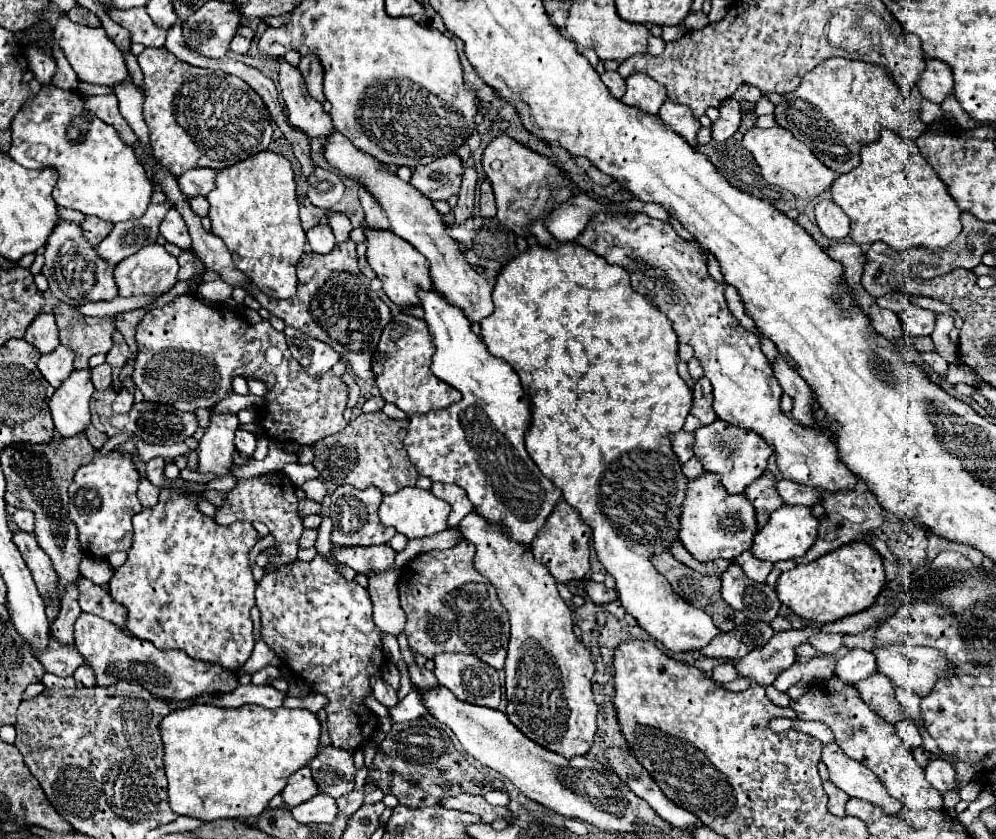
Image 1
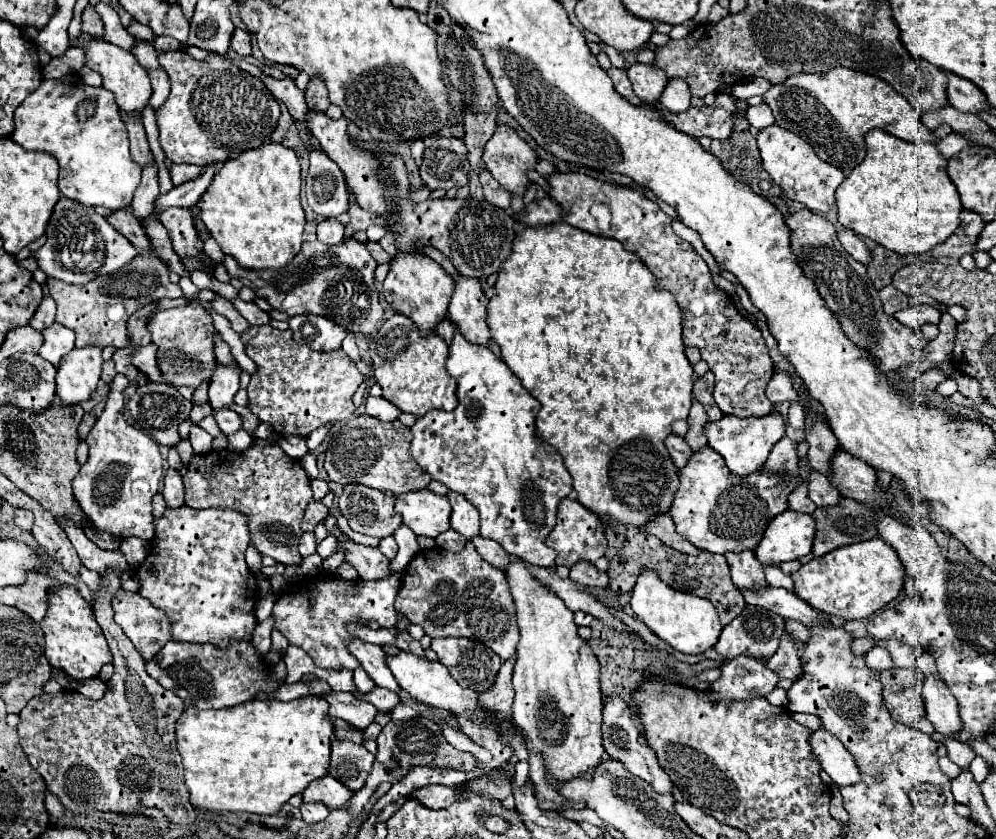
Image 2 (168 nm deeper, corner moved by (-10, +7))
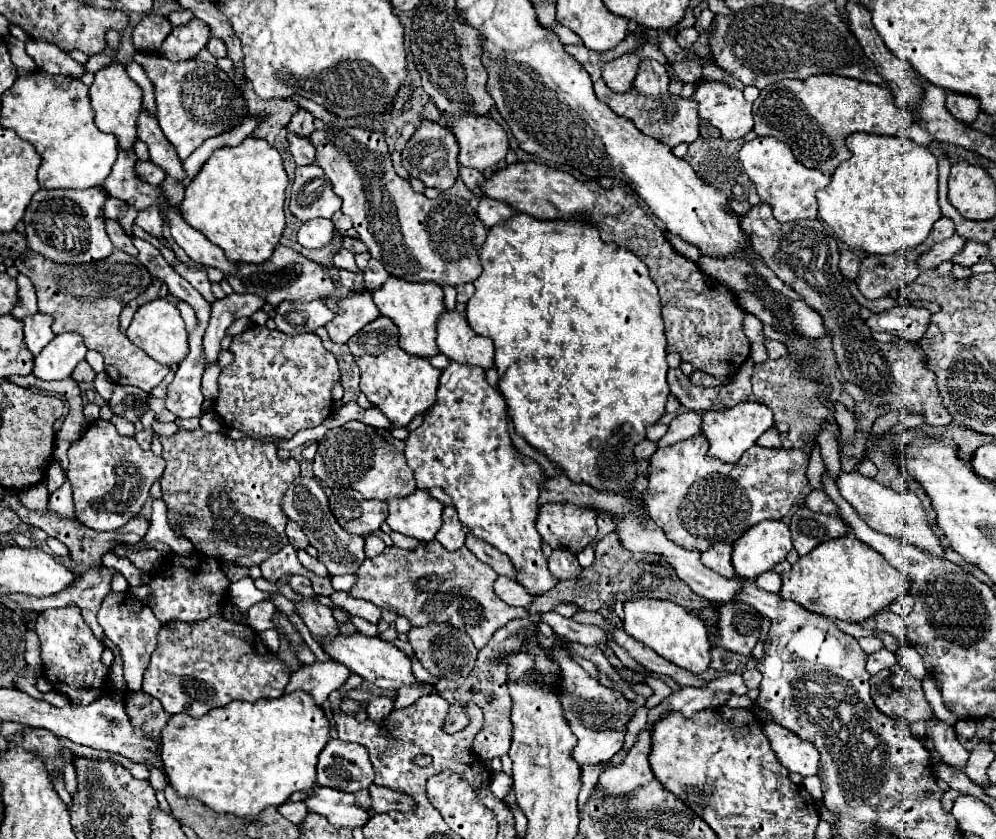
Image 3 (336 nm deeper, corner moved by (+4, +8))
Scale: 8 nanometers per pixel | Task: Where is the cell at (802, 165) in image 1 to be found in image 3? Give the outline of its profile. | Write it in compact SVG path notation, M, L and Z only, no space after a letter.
M758 136L750 142L744 142L740 150L740 162L754 182L762 202L770 204L774 210L774 218L778 222L794 222L794 220L814 220L818 212L816 192L830 184L830 176L820 170L810 170L802 166L788 144L772 138L772 136Z

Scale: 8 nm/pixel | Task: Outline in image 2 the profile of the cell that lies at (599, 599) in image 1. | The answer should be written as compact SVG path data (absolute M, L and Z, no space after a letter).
M578 561L570 569L570 579L584 587L606 587L606 583L608 583L608 575L598 571L596 565L588 563L588 561Z

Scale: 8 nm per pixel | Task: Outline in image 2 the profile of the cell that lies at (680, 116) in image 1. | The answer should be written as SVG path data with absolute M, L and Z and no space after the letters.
M670 77L662 95L660 95L660 105L668 111L686 111L686 107L690 107L690 89L686 85L686 81L678 79L678 77Z

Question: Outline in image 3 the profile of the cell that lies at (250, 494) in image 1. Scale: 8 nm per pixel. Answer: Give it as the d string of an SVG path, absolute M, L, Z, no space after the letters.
M202 428L194 430L194 432L188 432L188 430L180 430L176 436L170 436L170 438L164 438L160 436L160 442L164 446L164 452L162 452L162 458L166 460L166 470L164 470L164 476L162 476L162 498L168 506L168 522L170 524L176 524L176 516L192 516L192 520L184 526L184 534L188 536L188 540L202 552L202 554L208 554L208 556L220 556L222 560L230 560L230 562L236 562L240 566L254 566L254 564L260 564L264 562L266 558L270 558L272 554L276 554L278 550L282 550L286 544L288 544L288 536L284 534L284 528L286 528L286 514L282 510L282 498L288 490L288 486L300 476L300 464L294 460L294 458L288 458L284 462L280 462L278 458L278 448L274 444L264 444L260 440L254 440L254 438L242 438L242 440L232 440L224 434L210 434L210 432L204 432Z

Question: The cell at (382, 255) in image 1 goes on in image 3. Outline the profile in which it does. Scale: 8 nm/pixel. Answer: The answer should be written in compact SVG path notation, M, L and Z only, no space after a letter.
M392 278L376 288L370 290L374 304L378 306L380 314L392 318L398 326L398 344L402 350L408 354L418 354L418 356L434 356L438 352L436 346L436 320L444 312L444 294L442 288L436 286L434 282L404 282L404 278Z

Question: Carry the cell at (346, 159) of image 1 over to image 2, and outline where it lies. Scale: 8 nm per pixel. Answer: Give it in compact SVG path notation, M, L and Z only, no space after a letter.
M458 275L456 291L448 307L448 319L466 341L484 347L490 343L486 305L488 297L482 291L482 283L478 279L466 279L464 275Z

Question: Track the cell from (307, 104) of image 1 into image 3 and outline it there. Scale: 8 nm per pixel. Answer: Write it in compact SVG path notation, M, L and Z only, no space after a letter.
M358 128L356 148L336 148L334 142L328 140L326 130L314 130L310 134L310 142L316 146L316 164L330 178L334 192L344 200L342 214L352 218L354 228L358 230L358 238L368 246L372 258L384 264L388 274L410 282L432 280L436 284L450 286L474 282L482 274L480 250L488 228L480 224L480 218L476 218L476 210L470 206L468 200L450 192L442 192L436 200L428 200L424 194L414 192L410 188L410 182L394 172L384 134Z

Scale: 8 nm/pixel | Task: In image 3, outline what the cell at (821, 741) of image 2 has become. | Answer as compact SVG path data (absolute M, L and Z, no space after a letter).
M766 722L764 734L768 736L772 750L776 752L780 764L788 768L790 772L796 772L800 776L816 776L818 764L820 764L820 752L810 742L804 742L800 736L792 734L788 728Z

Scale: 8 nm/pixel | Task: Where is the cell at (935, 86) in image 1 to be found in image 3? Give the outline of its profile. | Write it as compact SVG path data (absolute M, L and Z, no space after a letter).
M952 90L946 92L946 108L956 120L966 124L972 124L980 112L980 104L976 102L976 98L968 94L952 94Z

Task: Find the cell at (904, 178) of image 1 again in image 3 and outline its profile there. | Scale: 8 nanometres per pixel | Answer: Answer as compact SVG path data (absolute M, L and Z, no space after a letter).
M856 132L850 134L846 146L852 152L852 158L842 162L834 170L832 182L816 194L818 216L834 230L842 242L868 254L894 254L902 248L914 248L922 244L934 222L942 216L938 204L936 156L926 146L920 146L914 140L902 136L872 136Z

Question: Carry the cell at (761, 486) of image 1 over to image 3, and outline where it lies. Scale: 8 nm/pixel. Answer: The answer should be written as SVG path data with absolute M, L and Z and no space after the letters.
M776 428L766 430L766 432L758 438L756 444L762 446L762 448L782 448L782 440L780 440L780 434L778 434Z

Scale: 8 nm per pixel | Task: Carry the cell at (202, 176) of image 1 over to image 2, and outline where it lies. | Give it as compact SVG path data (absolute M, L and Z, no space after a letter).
M172 165L170 169L170 179L172 179L172 185L182 185L190 179L194 179L194 175L198 175L198 171L202 171L202 167L194 167L194 165Z

